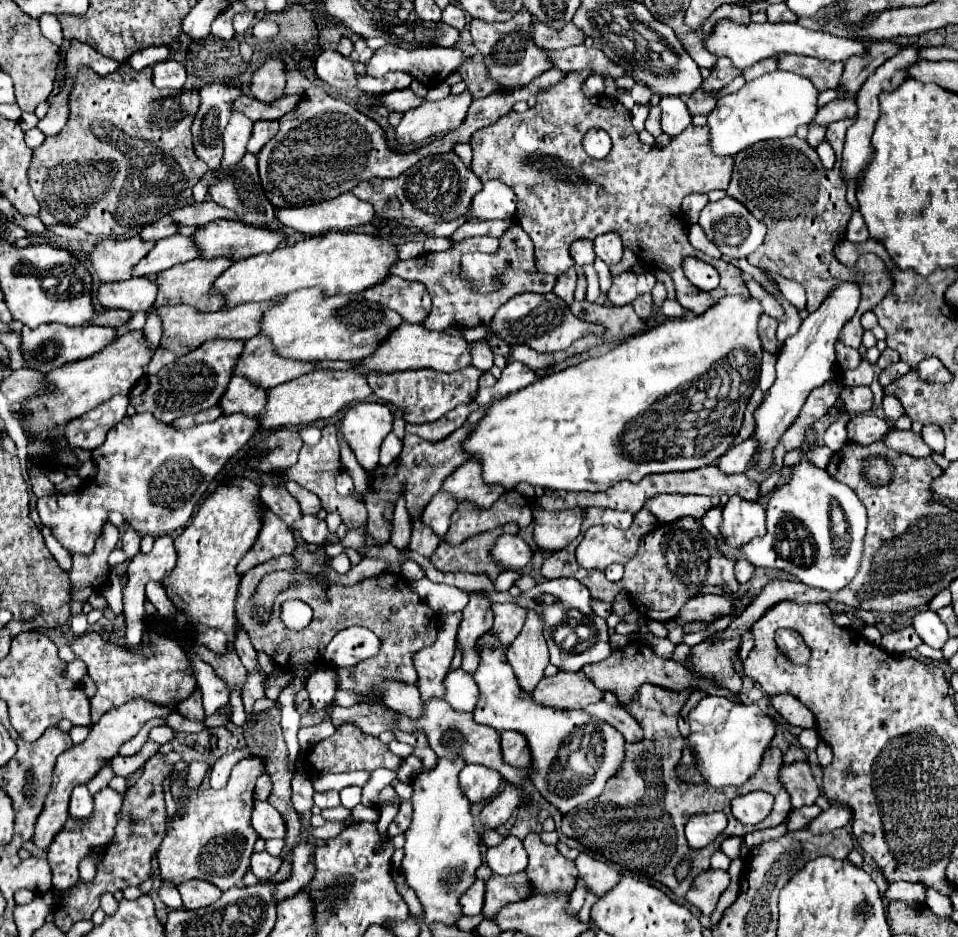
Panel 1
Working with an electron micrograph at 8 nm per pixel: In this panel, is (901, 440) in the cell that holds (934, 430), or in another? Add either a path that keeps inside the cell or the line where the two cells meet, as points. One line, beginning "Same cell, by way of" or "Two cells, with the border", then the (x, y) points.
Two cells, with the border (919, 433), (923, 437), (924, 443), (928, 445), (928, 447), (930, 447), (930, 449), (932, 449), (933, 452)

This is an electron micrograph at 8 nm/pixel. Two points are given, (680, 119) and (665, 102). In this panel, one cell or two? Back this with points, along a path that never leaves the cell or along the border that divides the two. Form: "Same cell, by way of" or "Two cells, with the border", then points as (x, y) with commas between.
Same cell, by way of (674, 111)

